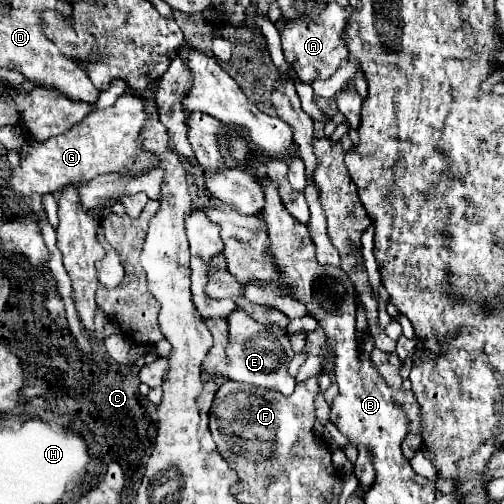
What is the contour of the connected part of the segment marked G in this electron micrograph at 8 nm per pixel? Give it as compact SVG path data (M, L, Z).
M122 94L114 106L106 110L92 110L82 122L74 124L68 132L48 138L44 142L28 142L22 146L22 164L10 178L10 188L28 198L32 192L56 194L68 184L84 184L100 174L110 172L138 172L156 166L150 152L138 150L140 134L146 126L146 104L138 96Z

